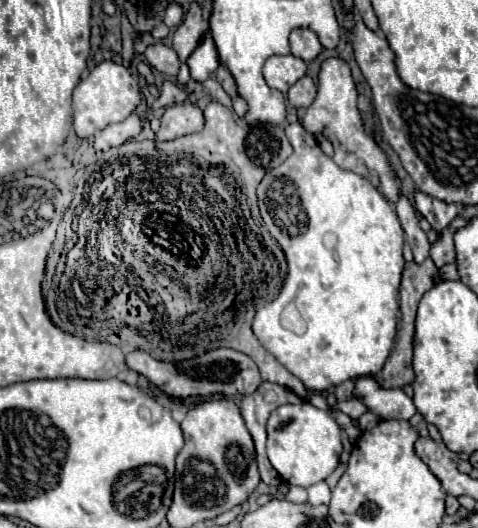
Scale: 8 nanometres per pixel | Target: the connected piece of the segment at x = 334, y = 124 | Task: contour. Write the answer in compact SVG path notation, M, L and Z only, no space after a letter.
M342 60L322 62L318 82L320 82L318 84L318 94L320 96L316 96L314 104L308 108L308 112L302 120L304 128L312 134L322 132L334 144L336 164L344 170L352 170L352 172L368 178L394 204L398 200L398 194L400 194L400 180L396 178L388 156L382 154L384 150L362 128L362 116L356 108L358 90L356 90L356 84L352 80L352 74L350 74L348 66Z

